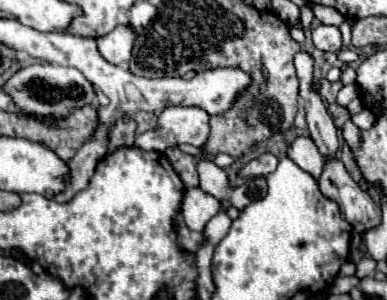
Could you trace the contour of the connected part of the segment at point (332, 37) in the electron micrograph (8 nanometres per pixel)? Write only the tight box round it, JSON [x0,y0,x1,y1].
[312,25,342,53]

